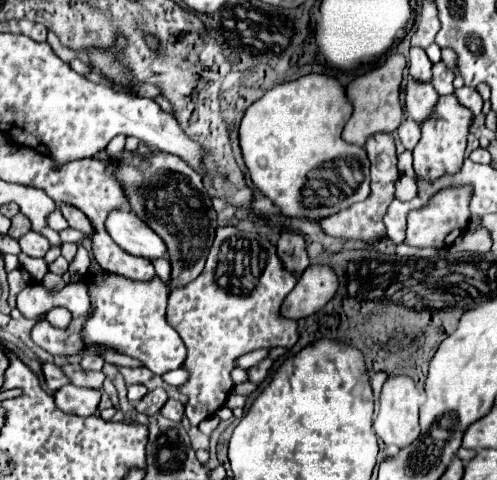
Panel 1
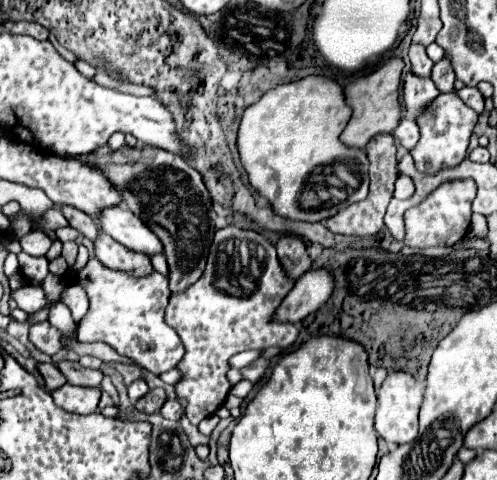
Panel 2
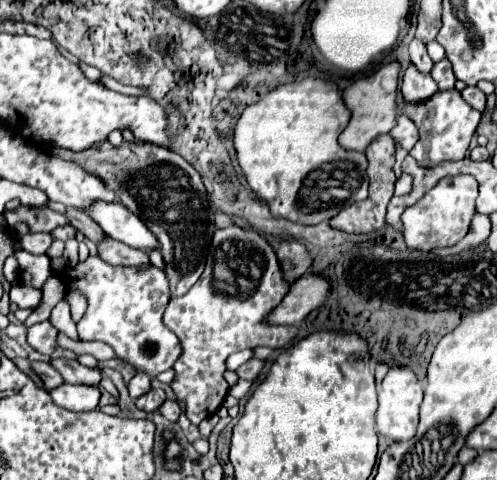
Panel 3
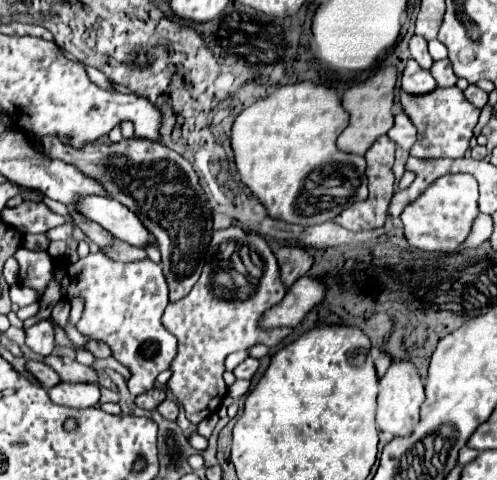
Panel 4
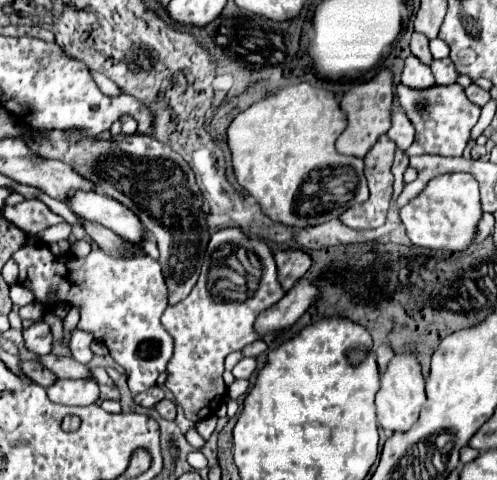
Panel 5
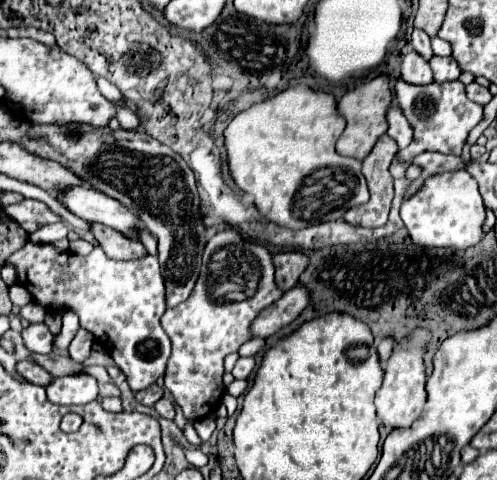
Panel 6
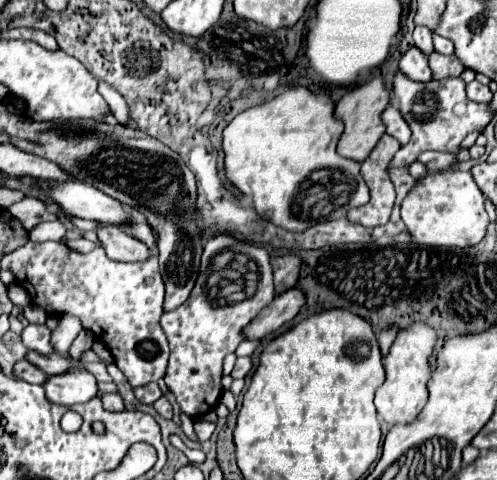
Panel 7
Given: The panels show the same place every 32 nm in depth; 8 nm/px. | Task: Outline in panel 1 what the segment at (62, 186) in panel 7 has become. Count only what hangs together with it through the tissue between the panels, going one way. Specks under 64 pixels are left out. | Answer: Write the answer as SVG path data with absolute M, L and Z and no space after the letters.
M112 212L106 220L108 234L112 240L128 254L146 258L150 262L158 258L168 260L168 248L162 242L162 238L148 228L134 212Z

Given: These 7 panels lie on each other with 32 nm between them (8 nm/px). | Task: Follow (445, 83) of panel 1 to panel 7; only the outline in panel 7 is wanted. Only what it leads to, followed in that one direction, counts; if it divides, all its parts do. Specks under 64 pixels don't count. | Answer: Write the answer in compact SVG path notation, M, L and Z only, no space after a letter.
M432 52L430 68L432 68L436 80L460 76L464 72L464 68L460 68L460 60L456 60L456 56L444 56L438 52Z

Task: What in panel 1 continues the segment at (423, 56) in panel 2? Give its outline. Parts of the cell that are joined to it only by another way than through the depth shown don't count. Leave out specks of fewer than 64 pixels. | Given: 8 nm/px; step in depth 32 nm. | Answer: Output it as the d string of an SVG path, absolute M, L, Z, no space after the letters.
M412 48L410 50L410 68L408 68L408 74L412 76L412 80L416 78L418 82L430 82L432 80L432 64L426 56L424 50L420 48Z

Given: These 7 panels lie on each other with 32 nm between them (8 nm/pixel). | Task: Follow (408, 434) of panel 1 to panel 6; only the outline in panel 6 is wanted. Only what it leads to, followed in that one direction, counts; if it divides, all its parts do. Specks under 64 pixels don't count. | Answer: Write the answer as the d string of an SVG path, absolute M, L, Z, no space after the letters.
M418 328L414 334L408 336L408 340L402 340L390 360L384 368L384 382L380 390L376 392L376 410L378 418L386 428L410 428L412 422L420 416L422 406L426 402L426 374L424 374L424 362L422 356L426 352L426 344L430 342L430 332Z

